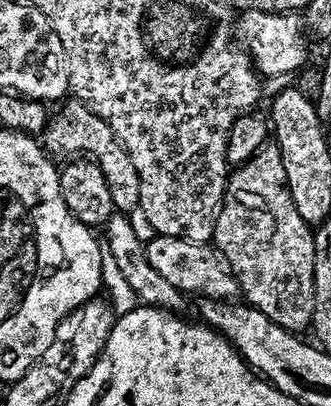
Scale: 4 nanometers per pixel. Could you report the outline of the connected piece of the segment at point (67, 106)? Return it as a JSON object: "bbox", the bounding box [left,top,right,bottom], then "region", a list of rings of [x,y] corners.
{"bbox":[41,101,141,216],"region":[[[64,101],[58,107],[60,118],[52,117],[43,128],[41,145],[44,151],[55,160],[71,160],[76,156],[86,156],[96,162],[101,172],[105,172],[105,180],[109,183],[109,196],[113,196],[116,211],[128,216],[134,215],[139,210],[141,180],[137,176],[137,168],[133,168],[133,160],[129,160],[129,152],[125,152],[113,128],[109,128],[109,124],[101,120],[101,116],[94,114],[81,101],[70,101]]]}

